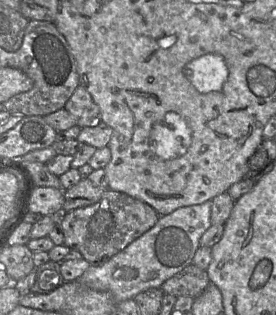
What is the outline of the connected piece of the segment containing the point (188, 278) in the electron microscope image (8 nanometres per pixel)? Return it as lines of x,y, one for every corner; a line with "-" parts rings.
190,264
166,280
161,289
164,294
170,294
175,297
188,296
196,298
209,285
210,280
207,271

